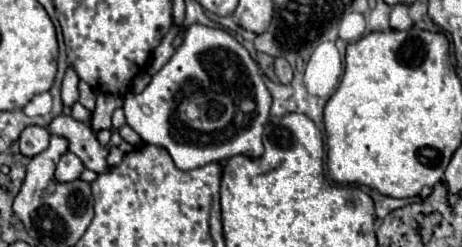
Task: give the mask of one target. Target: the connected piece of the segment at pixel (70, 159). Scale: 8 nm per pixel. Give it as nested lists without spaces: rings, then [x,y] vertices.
[[[66,152],[66,154],[62,154],[62,158],[60,158],[60,162],[58,162],[56,180],[60,180],[60,182],[72,182],[72,180],[80,178],[82,170],[84,170],[82,160],[80,160],[76,154]]]

